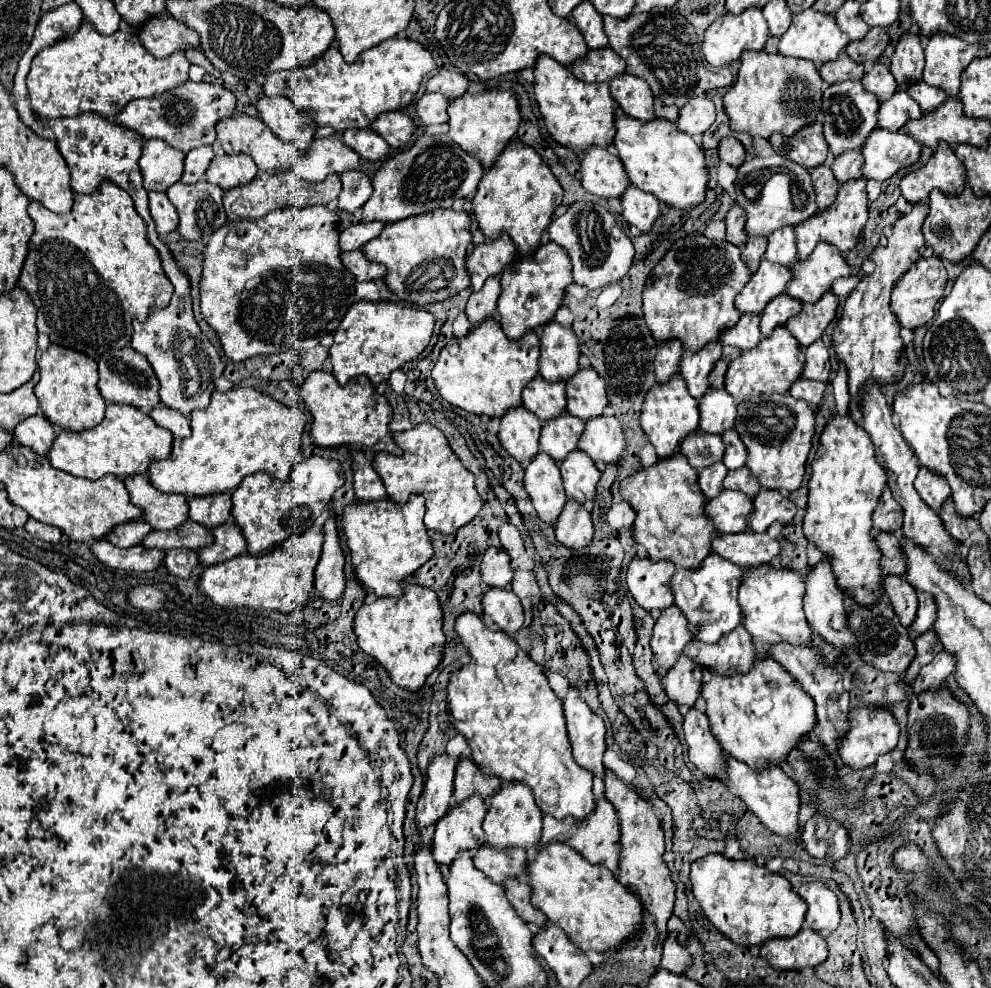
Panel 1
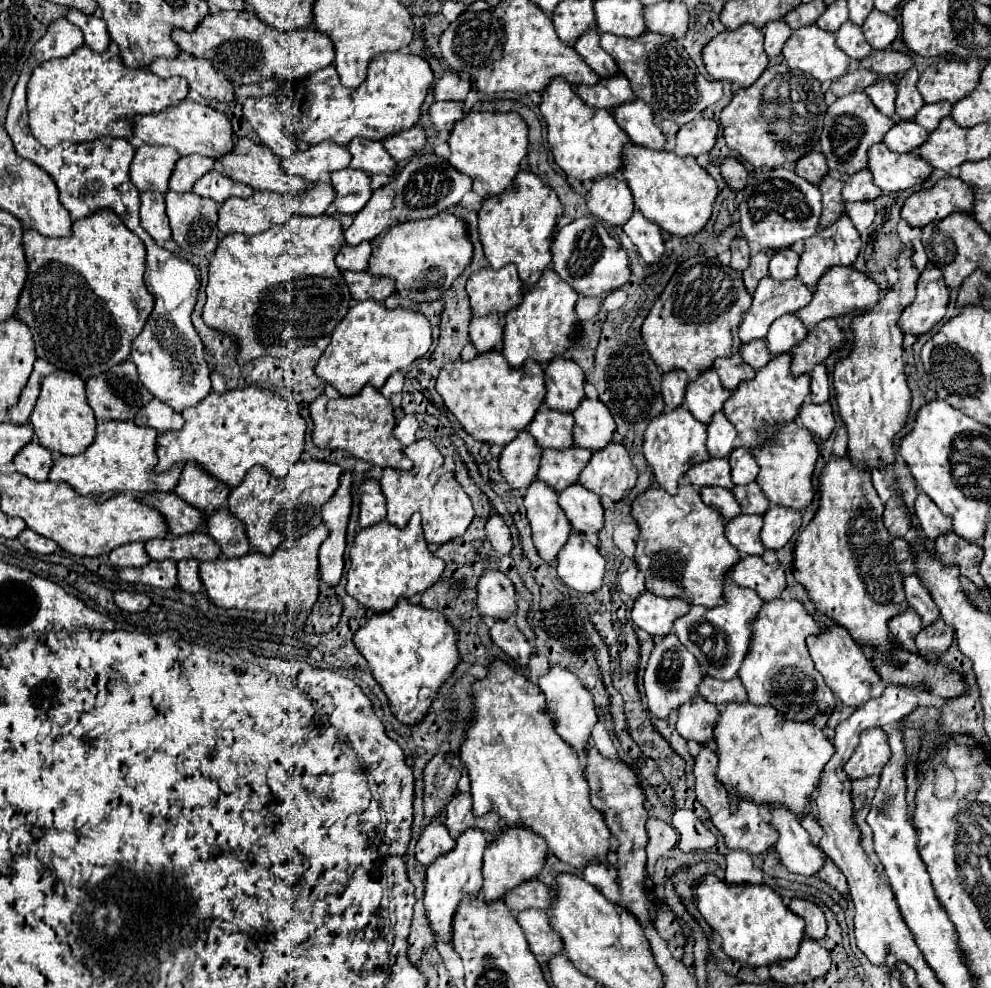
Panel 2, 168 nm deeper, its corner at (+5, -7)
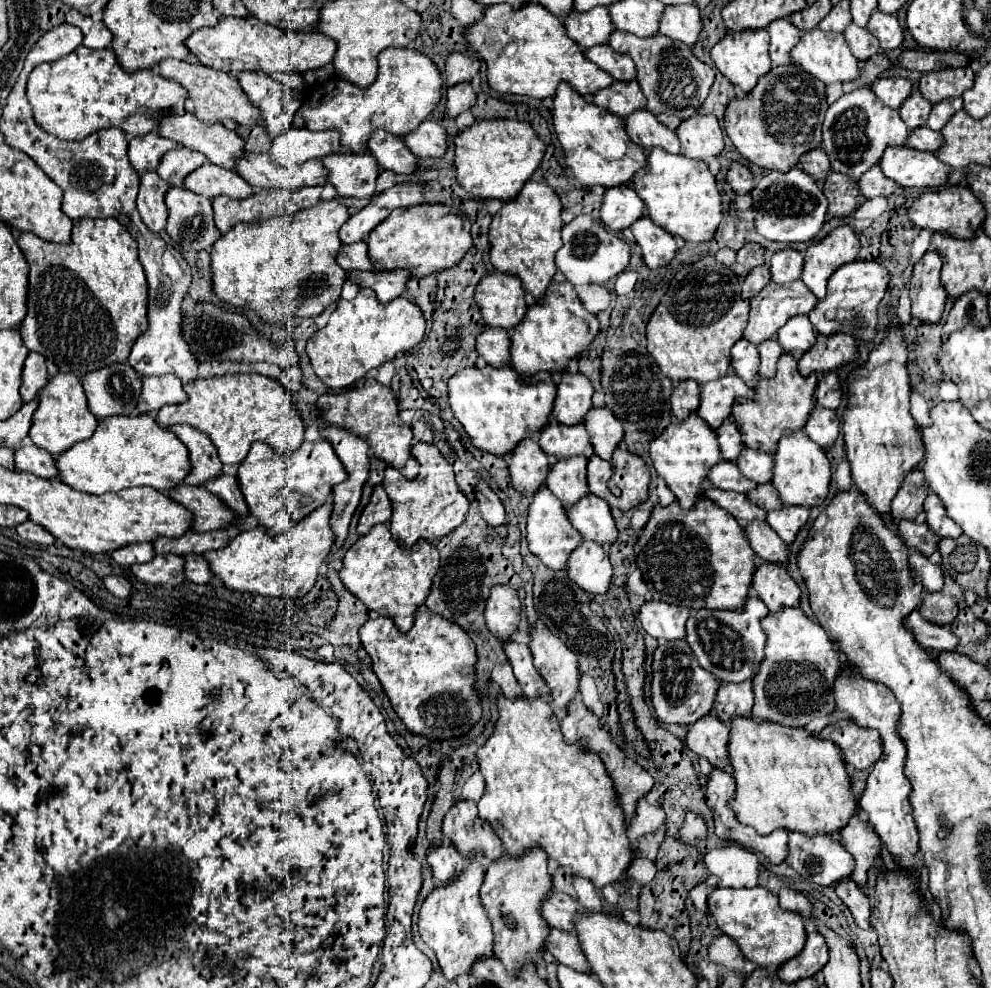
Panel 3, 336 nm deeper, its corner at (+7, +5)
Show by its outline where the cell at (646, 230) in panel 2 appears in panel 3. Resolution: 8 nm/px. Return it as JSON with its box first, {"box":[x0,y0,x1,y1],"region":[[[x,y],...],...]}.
{"box":[630,215,678,269],"region":[[[648,215],[636,219],[636,223],[630,229],[634,233],[636,243],[642,249],[642,259],[650,269],[666,265],[674,257],[678,249],[674,237],[662,227],[658,227]]]}

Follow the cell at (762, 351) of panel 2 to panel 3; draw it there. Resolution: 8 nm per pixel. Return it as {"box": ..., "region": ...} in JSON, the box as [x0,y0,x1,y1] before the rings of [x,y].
{"box":[758,339,784,377],"region":[[[768,339],[768,341],[758,345],[758,353],[760,353],[760,375],[762,377],[774,375],[776,361],[784,353],[784,349],[778,345],[776,339]]]}

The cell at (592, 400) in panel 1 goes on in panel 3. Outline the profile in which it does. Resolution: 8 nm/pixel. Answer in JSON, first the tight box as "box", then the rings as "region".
{"box":[584,407,624,461],"region":[[[592,407],[584,417],[584,425],[596,455],[610,461],[614,447],[624,435],[622,423],[610,413],[608,407]]]}

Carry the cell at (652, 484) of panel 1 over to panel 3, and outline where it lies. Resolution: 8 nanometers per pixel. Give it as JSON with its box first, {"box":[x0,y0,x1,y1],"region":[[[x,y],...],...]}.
{"box":[636,497,756,609],"region":[[[700,497],[694,501],[690,511],[684,511],[678,501],[662,507],[656,503],[652,515],[638,537],[640,553],[636,555],[636,565],[648,585],[652,599],[662,599],[668,603],[682,603],[690,609],[710,607],[710,609],[738,609],[748,597],[748,587],[752,583],[752,573],[756,569],[754,551],[744,535],[744,529],[714,501]]]}

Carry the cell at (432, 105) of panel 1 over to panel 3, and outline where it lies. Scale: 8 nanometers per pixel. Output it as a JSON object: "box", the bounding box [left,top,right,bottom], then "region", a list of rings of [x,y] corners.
{"box":[446,83,476,119],"region":[[[458,83],[446,91],[446,115],[456,119],[462,111],[470,109],[476,101],[476,93],[472,91],[470,83]]]}

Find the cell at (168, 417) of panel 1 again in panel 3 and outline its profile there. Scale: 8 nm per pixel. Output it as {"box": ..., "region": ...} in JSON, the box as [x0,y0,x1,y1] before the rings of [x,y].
{"box":[138,375,188,415],"region":[[[174,375],[164,377],[144,377],[142,379],[142,393],[138,399],[138,411],[156,415],[158,409],[164,405],[184,403],[188,397],[182,389],[182,383],[174,379]]]}

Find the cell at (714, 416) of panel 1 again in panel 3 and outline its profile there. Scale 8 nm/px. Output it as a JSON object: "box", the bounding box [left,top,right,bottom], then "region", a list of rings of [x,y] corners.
{"box":[716,419,742,461],"region":[[[724,419],[724,423],[716,429],[716,435],[718,435],[722,459],[734,461],[738,457],[738,451],[742,449],[742,437],[736,423],[732,423],[730,419]]]}

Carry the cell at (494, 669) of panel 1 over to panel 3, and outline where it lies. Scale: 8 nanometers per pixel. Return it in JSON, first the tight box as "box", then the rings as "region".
{"box":[476,641,632,889],"region":[[[506,641],[502,647],[526,697],[510,699],[502,693],[496,697],[498,721],[476,753],[486,781],[486,791],[478,801],[480,819],[494,825],[508,855],[522,855],[536,843],[568,873],[588,877],[598,889],[622,881],[632,861],[630,841],[602,761],[562,739],[560,719],[548,703],[546,683],[532,665],[530,647],[516,641]]]}

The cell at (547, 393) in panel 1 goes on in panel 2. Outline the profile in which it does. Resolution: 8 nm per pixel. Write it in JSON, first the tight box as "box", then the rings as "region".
{"box":[528,405,574,449],"region":[[[542,405],[534,421],[530,423],[528,433],[536,439],[536,443],[542,449],[568,449],[574,447],[572,427],[574,427],[572,415],[550,411],[546,405]]]}

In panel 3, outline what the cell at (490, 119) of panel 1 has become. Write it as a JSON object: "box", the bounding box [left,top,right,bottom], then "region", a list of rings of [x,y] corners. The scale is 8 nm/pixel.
{"box":[454,119,544,201],"region":[[[482,119],[460,131],[454,139],[456,179],[472,197],[494,197],[508,201],[518,195],[532,177],[544,155],[544,143],[538,139],[528,121],[516,119]]]}

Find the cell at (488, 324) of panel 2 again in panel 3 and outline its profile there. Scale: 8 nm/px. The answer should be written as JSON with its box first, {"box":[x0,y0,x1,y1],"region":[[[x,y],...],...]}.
{"box":[476,325,510,365],"region":[[[486,325],[476,337],[476,353],[486,359],[488,365],[508,365],[510,363],[510,335],[502,327]]]}

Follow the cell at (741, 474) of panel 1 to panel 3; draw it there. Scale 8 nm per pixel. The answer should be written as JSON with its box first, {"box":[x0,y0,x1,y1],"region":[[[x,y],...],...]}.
{"box":[746,483,782,511],"region":[[[760,483],[760,485],[756,485],[754,489],[750,489],[750,491],[746,493],[746,497],[748,497],[754,505],[762,507],[764,511],[782,507],[782,501],[778,499],[778,493],[774,491],[774,485],[772,485],[772,483]]]}

